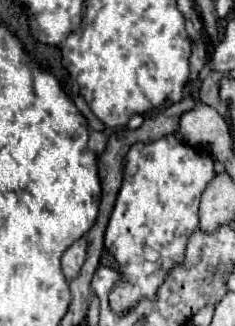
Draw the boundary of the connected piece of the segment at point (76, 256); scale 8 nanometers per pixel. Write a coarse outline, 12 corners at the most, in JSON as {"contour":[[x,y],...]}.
{"contour":[[80,238],[62,254],[66,280],[78,276],[86,260],[86,240]]}

